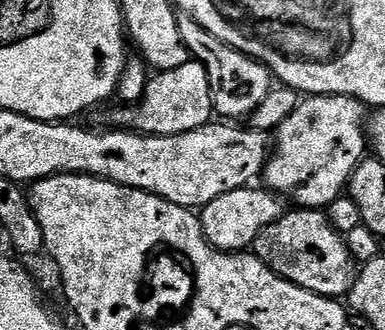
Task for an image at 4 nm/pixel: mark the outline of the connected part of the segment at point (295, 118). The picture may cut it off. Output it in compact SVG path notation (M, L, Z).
M309 95L304 99L298 100L297 109L293 110L287 119L282 121L281 125L275 130L275 144L272 146L271 152L266 160L265 168L263 170L263 181L266 186L278 198L285 199L290 197L294 202L292 203L297 207L304 207L306 209L319 209L324 210L328 205L335 200L335 198L342 196L346 192L349 181L353 178L353 173L356 171L357 166L360 165L367 157L367 129L363 124L363 117L361 121L362 106L354 101L352 97L334 97L332 95Z

